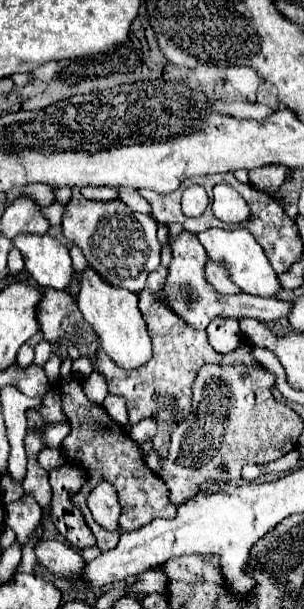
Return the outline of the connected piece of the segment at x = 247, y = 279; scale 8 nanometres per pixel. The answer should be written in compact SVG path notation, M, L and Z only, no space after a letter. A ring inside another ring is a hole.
M209 228L209 230L201 232L197 238L203 244L209 260L223 264L231 282L235 282L241 288L241 292L255 294L255 296L273 296L275 292L281 290L277 274L271 268L267 256L263 254L263 248L255 242L251 232L247 232L245 228L233 228L233 230Z

